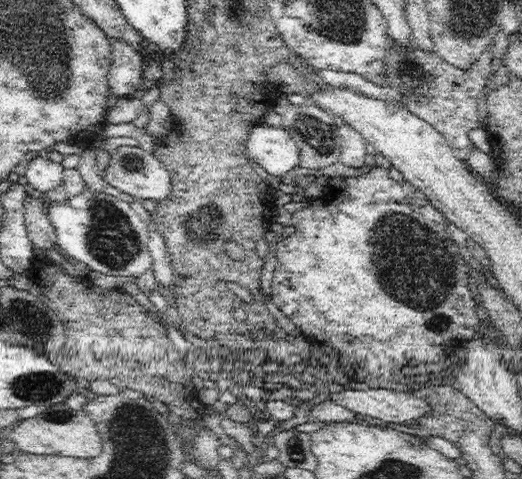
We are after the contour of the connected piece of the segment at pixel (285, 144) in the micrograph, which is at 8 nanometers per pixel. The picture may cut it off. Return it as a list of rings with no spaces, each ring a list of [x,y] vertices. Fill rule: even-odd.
[[[255,126],[246,142],[246,154],[274,176],[285,176],[300,164],[300,147],[282,126]]]

